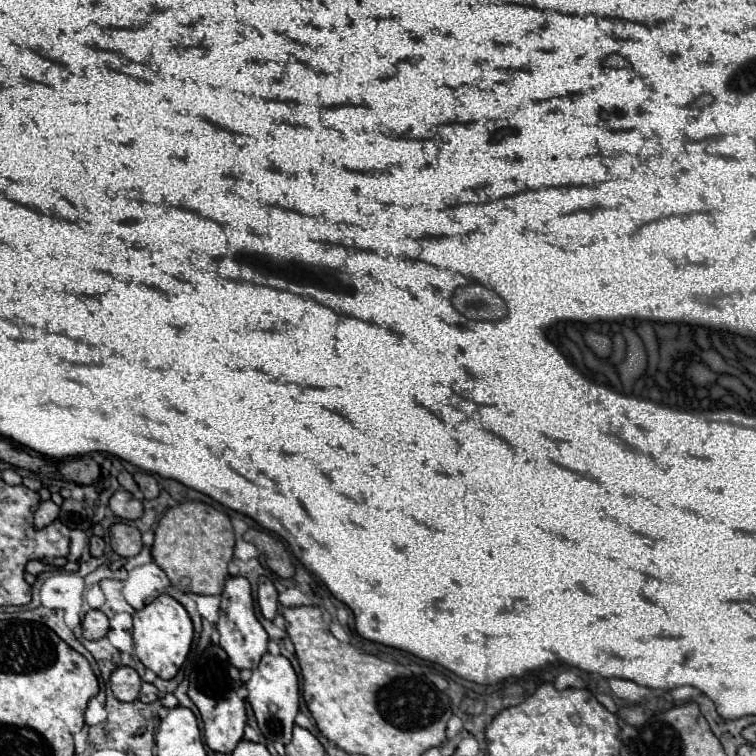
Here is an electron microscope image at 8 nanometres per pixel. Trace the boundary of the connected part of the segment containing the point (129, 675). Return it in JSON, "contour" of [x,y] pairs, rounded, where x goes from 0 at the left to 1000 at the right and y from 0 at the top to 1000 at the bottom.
{"contour":[[[161,880],[146,893],[148,917],[159,927],[180,927],[185,917],[185,906],[188,906],[188,898],[175,882]]]}

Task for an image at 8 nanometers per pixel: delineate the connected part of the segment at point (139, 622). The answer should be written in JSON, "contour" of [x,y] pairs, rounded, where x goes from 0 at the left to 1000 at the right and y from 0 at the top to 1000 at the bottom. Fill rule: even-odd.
{"contour":[[[217,784],[177,811],[175,843],[177,843],[177,864],[190,877],[190,882],[201,885],[214,898],[228,898],[251,864],[257,829],[246,806],[230,790]]]}

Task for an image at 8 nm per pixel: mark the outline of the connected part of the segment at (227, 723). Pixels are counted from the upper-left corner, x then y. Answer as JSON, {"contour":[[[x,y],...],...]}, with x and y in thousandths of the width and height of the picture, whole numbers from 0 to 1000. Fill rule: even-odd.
{"contour":[[[288,853],[272,856],[259,885],[251,893],[249,919],[262,935],[265,948],[270,954],[272,985],[286,996],[307,996],[315,980],[320,978],[320,970],[325,962],[325,935],[323,935],[323,927],[312,919],[317,909],[320,909],[317,888],[304,880],[296,858]]]}

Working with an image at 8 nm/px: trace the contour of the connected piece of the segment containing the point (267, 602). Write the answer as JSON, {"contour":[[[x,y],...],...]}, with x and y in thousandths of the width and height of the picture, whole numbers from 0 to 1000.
{"contour":[[[341,766],[341,803],[352,819],[362,819],[368,813],[368,784],[357,766]]]}

